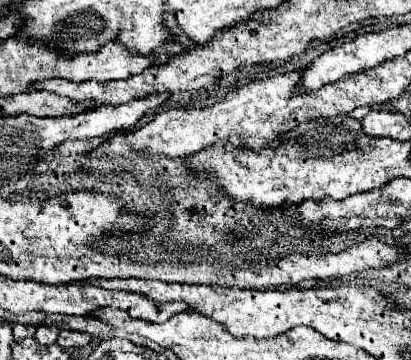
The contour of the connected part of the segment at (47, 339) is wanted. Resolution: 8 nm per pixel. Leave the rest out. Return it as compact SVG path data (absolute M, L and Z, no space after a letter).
M38 324L36 328L36 336L34 336L40 344L54 344L56 338L58 338L58 328L52 324L52 326L46 326L46 324Z

